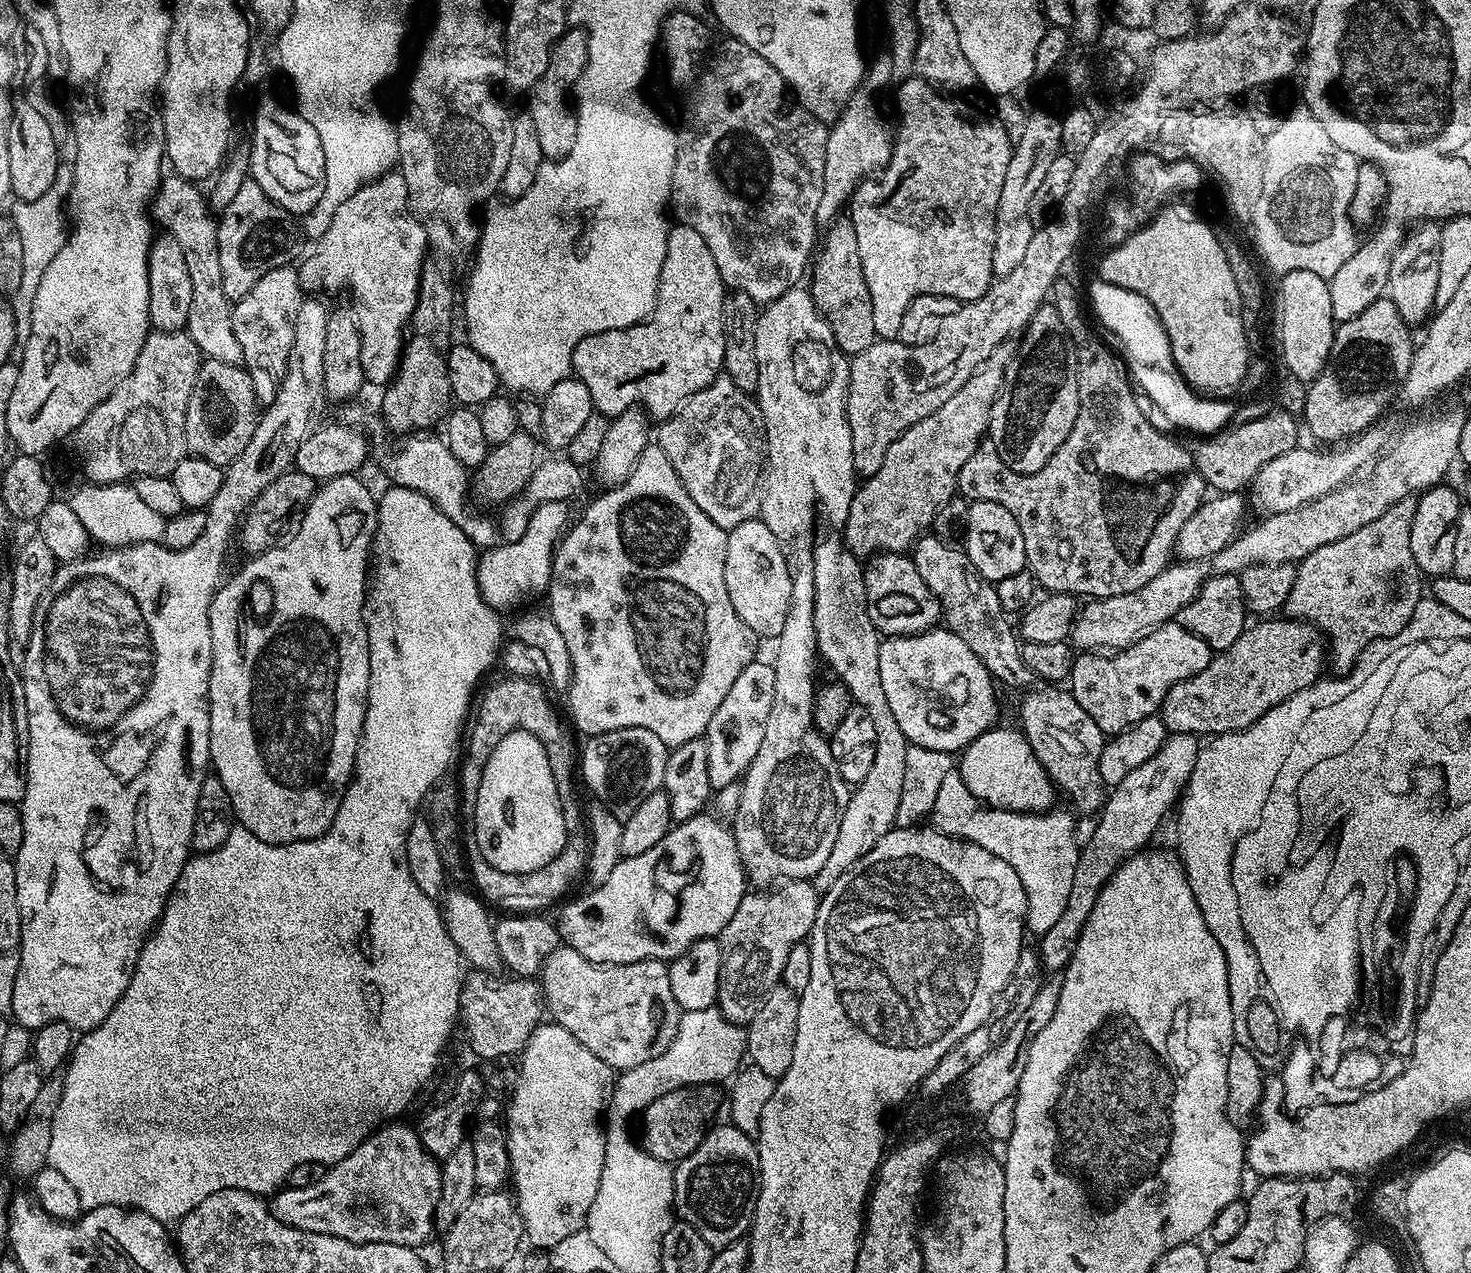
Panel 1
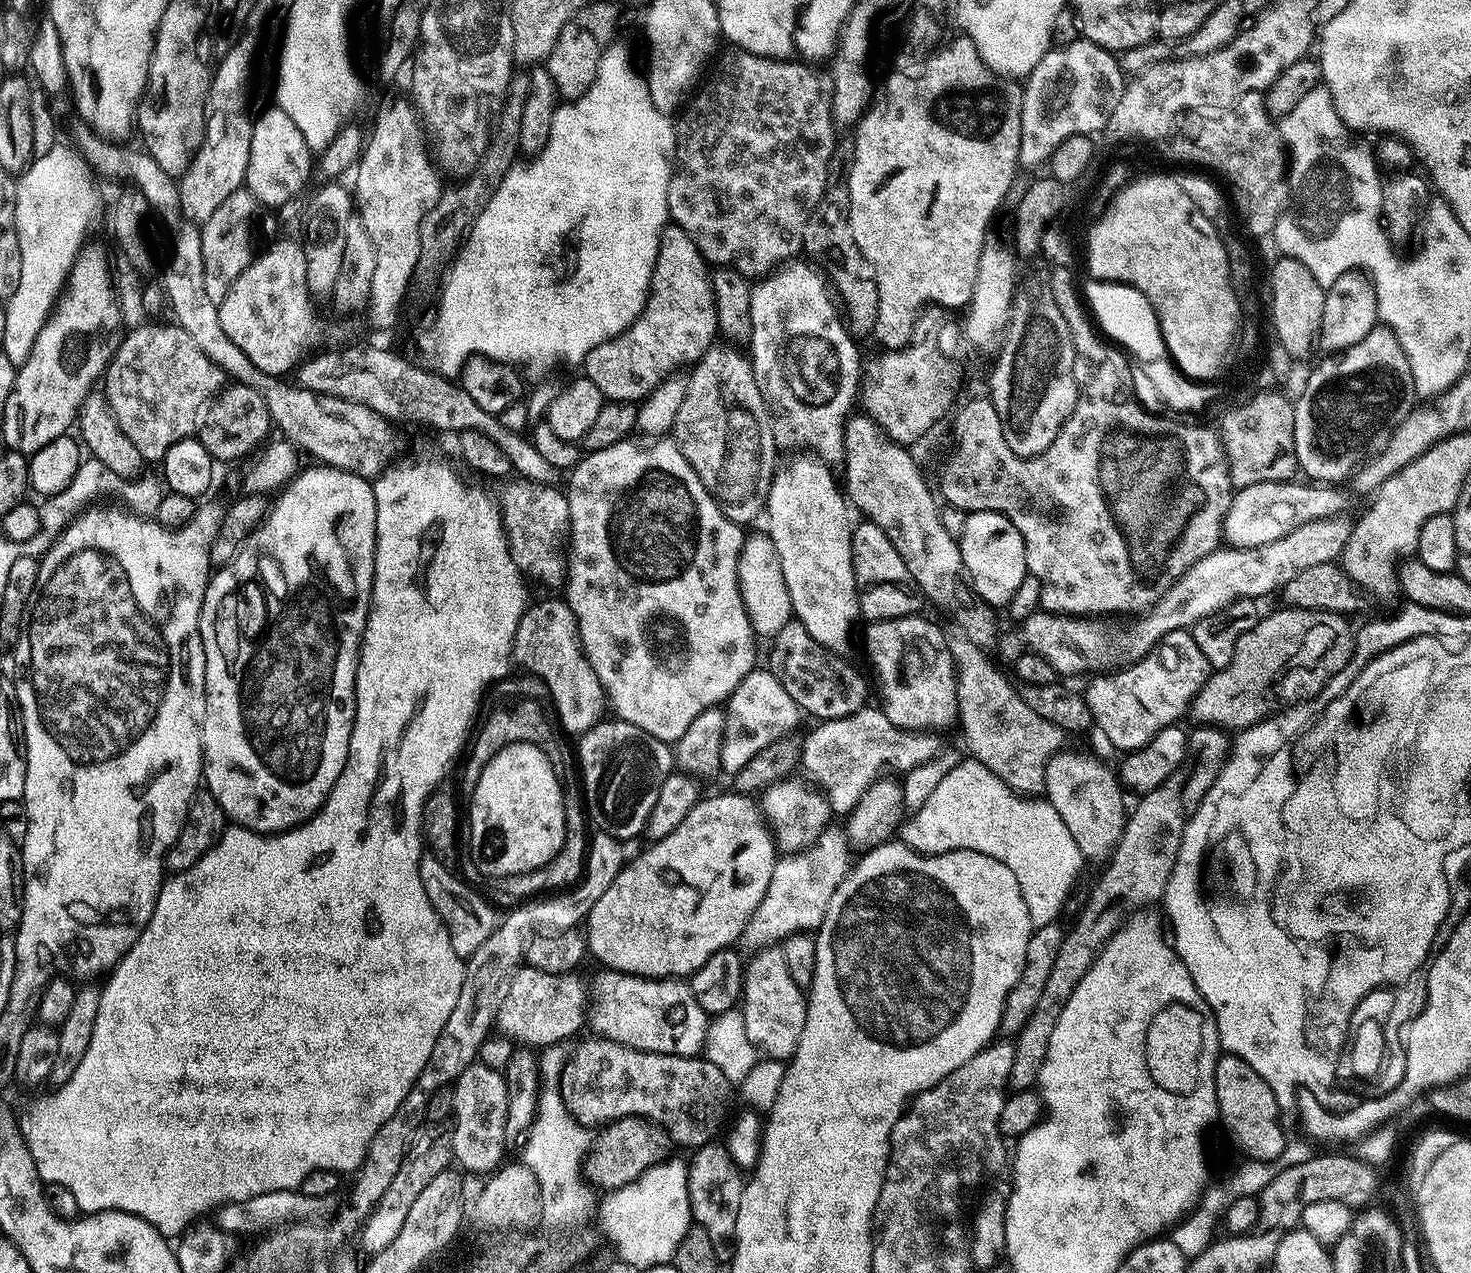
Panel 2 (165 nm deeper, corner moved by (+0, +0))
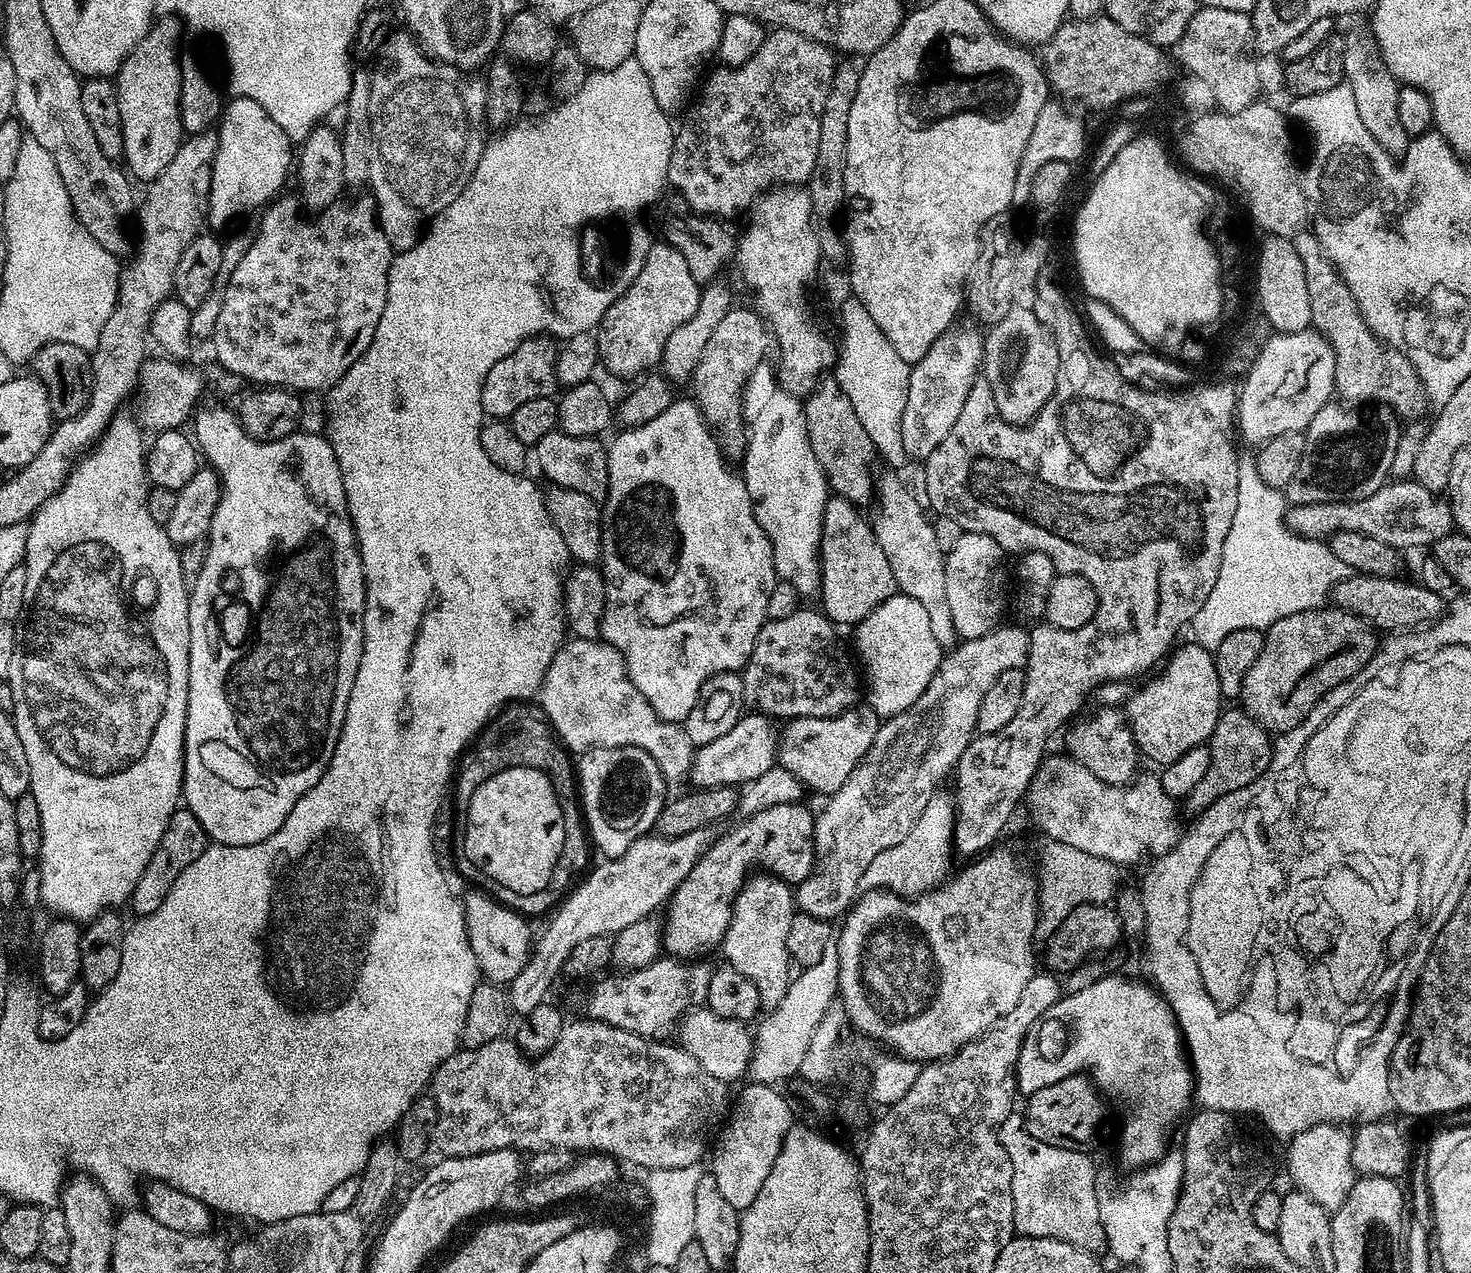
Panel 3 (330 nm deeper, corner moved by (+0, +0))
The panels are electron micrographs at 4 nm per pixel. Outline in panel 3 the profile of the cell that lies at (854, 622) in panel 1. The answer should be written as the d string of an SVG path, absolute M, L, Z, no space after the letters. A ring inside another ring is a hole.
M770 364L758 365L744 388L746 443L742 475L754 514L772 547L777 577L794 586L801 597L815 597L820 591L822 518L830 489L808 441L804 405L780 385Z

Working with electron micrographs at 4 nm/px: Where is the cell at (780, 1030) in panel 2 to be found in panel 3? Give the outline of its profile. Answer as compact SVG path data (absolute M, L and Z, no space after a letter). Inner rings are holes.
M771 874L749 875L736 896L730 926L724 935L723 959L732 964L734 970L742 970L742 974L754 982L758 988L761 1009L776 1008L787 992L790 961L786 950L786 934L790 930L790 918L797 911L793 889Z

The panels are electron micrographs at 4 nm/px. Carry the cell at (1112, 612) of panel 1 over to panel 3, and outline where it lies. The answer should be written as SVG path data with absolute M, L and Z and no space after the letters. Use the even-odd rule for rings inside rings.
M997 626L982 634L982 638L957 643L941 659L934 678L930 678L930 686L920 695L918 702L881 723L870 750L860 759L859 766L837 792L827 797L828 805L815 813L814 838L818 859L812 873L801 884L795 885L794 903L799 911L830 921L843 917L861 891L860 879L862 874L866 874L866 866L870 866L870 862L874 862L882 850L898 846L898 842L902 842L902 838L914 830L918 814L926 810L926 802L930 802L932 795L943 785L940 783L953 775L956 763L962 758L968 743L974 739L978 706L982 706L986 690L994 686L994 678L998 678L1002 670L1024 668L1028 663L1028 632L1004 627Z

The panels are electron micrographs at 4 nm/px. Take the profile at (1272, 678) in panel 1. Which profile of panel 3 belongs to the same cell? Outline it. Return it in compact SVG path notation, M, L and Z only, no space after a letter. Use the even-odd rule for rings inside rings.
M1335 606L1290 614L1274 622L1266 630L1262 654L1242 682L1239 703L1269 733L1295 733L1324 695L1370 662L1378 647L1372 635L1374 629L1367 620Z

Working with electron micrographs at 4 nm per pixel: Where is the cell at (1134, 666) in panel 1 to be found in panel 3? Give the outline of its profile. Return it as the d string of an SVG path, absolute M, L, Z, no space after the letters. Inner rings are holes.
M1187 643L1182 645L1180 649L1177 647L1163 661L1162 667L1155 673L1157 676L1149 684L1142 685L1128 700L1126 723L1129 730L1132 731L1139 755L1145 761L1146 759L1153 760L1157 766L1163 766L1182 758L1182 754L1186 754L1186 750L1194 750L1194 746L1207 744L1212 739L1214 726L1222 711L1222 697L1218 686L1215 655L1200 644Z

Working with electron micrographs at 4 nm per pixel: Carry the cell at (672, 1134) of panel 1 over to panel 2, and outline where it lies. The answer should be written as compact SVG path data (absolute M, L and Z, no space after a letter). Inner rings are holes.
M638 1116L614 1120L611 1124L603 1125L597 1132L600 1133L591 1141L590 1151L582 1165L583 1175L592 1176L591 1183L597 1189L621 1188L637 1180L646 1169L663 1165L667 1161L664 1160L668 1156L667 1150L664 1149L665 1137L653 1125Z

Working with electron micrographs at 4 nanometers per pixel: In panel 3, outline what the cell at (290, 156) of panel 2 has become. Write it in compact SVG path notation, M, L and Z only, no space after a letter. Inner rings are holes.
M236 96L235 98L229 99L225 103L223 113L218 121L218 135L216 137L216 156L212 159L212 185L210 186L210 194L208 195L208 211L206 213L206 220L209 225L213 224L214 227L220 228L223 224L228 224L231 222L235 216L240 216L243 212L252 212L257 208L257 210L263 209L265 205L277 199L280 187L284 184L284 179L288 176L288 171L290 173L294 168L294 144L289 140L286 133L283 132L282 127L278 126L277 122L274 122L270 118L270 114L258 105L257 102L252 101L248 97Z

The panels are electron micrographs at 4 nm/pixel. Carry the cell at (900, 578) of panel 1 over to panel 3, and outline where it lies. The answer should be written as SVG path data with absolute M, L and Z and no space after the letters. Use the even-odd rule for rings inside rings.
M829 495L826 510L822 518L822 538L820 539L820 591L818 600L824 603L822 612L832 624L855 626L865 620L882 602L897 595L894 570L890 570L890 562L886 562L886 554L882 554L882 546L878 546L878 538L874 534L869 517L863 516L861 509L852 504L846 497Z

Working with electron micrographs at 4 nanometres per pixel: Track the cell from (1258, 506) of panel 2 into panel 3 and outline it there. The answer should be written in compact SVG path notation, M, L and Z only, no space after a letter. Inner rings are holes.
M1415 478L1407 479L1393 479L1361 500L1343 500L1337 504L1297 504L1289 507L1286 512L1288 528L1308 540L1324 540L1340 531L1357 531L1358 534L1386 542L1387 546L1397 550L1427 549L1442 537L1453 535L1452 508L1447 499L1437 498Z

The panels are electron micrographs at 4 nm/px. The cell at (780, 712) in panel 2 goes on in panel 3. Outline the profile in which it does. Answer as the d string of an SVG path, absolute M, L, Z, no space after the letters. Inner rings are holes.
M855 706L836 717L789 719L778 740L779 763L794 774L805 789L813 788L823 794L837 792L870 750L881 723L881 717L870 706Z

